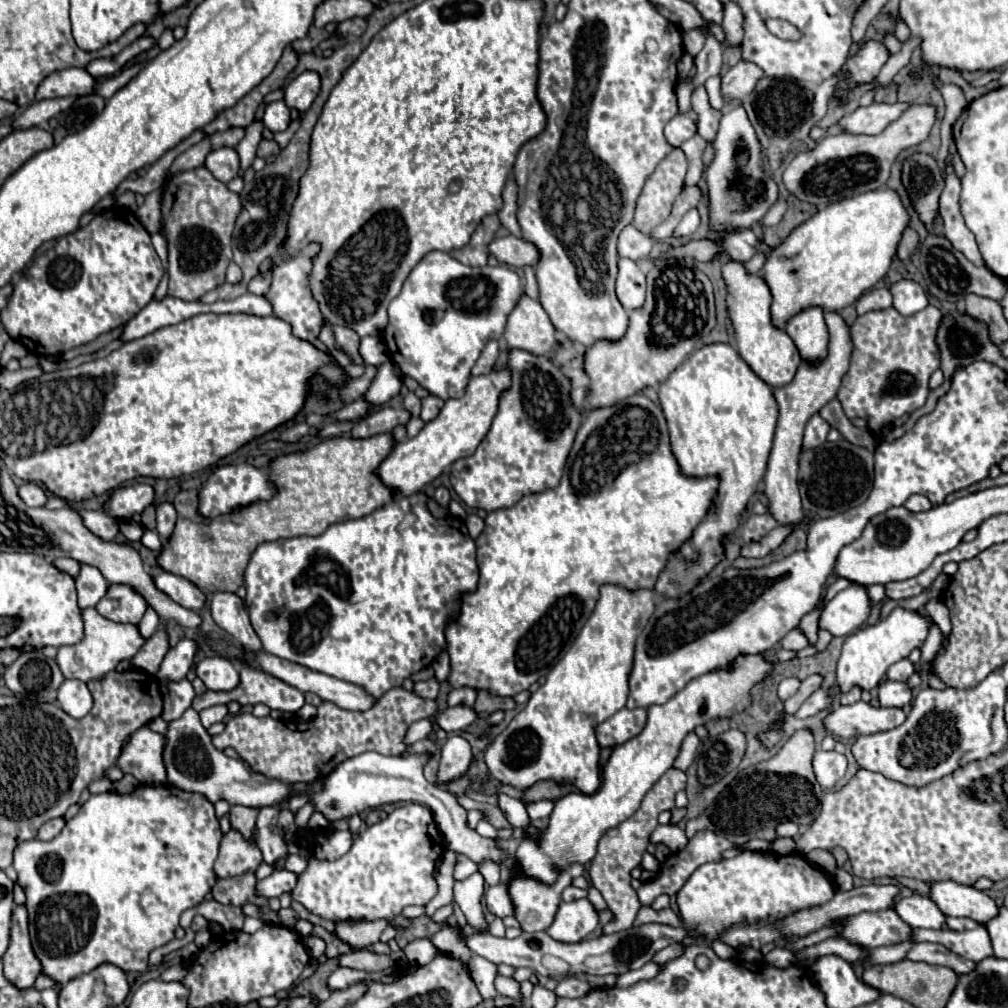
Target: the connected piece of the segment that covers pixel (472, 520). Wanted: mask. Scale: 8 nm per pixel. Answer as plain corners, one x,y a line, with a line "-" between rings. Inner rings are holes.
473,514
473,516
467,516
465,524
467,524
467,528
469,528
469,534
471,534
473,538
477,538
477,536
481,534
481,530
483,530
483,518
479,518
477,514

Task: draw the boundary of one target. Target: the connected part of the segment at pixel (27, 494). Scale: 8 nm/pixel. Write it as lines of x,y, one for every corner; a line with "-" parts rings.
23,484
19,486
19,496
21,500
27,504
27,506
43,506
47,496
45,496
45,490
39,488
37,484

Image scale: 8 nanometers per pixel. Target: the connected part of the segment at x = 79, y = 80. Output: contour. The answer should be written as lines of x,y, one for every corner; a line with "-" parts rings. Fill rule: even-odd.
67,68
49,74
37,88
35,100
59,98
59,96
85,96
91,94
95,86
93,76
81,68

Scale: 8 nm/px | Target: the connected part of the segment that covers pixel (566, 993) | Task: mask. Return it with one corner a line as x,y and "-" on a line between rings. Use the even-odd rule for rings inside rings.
565,976
559,980
555,994
559,998
579,998
579,996
585,996
589,990
591,990
591,986
587,980
581,980
577,976

